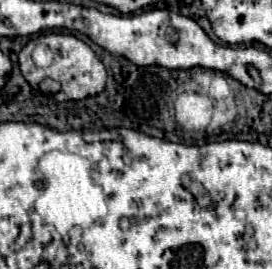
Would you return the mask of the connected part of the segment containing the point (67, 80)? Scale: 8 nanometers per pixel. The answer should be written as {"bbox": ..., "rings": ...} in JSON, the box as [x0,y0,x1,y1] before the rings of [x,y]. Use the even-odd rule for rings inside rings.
{"bbox":[19,33,107,101],"rings":[[[49,33],[49,35],[39,35],[39,37],[31,39],[19,53],[19,67],[21,67],[21,73],[23,73],[23,77],[27,79],[27,83],[31,87],[37,87],[39,81],[45,79],[45,77],[51,77],[53,81],[57,81],[61,85],[59,95],[61,95],[63,101],[77,101],[77,99],[97,95],[105,89],[105,79],[107,79],[105,67],[99,61],[99,57],[91,51],[91,47],[87,43],[83,43],[81,39],[77,39],[77,37],[63,35],[63,33]],[[37,43],[45,43],[55,55],[53,63],[47,69],[39,69],[31,59],[31,51],[35,49]]]}

